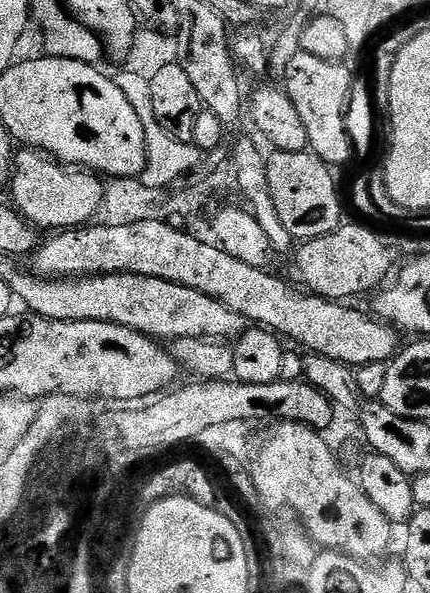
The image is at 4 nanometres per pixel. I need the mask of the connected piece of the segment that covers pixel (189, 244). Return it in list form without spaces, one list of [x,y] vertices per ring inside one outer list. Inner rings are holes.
[[[137,221],[135,224],[130,225],[83,225],[77,229],[67,229],[65,231],[60,231],[49,236],[50,240],[39,242],[38,247],[32,252],[32,260],[34,259],[34,264],[32,264],[32,270],[34,274],[41,275],[43,277],[89,277],[92,275],[143,275],[144,277],[156,277],[157,279],[163,279],[164,281],[172,281],[176,285],[184,285],[188,289],[196,289],[200,293],[204,293],[208,297],[212,297],[216,301],[220,301],[228,309],[232,309],[236,313],[240,313],[246,318],[251,324],[257,325],[259,327],[265,327],[266,330],[274,332],[275,335],[279,337],[285,337],[291,339],[294,344],[299,348],[305,349],[307,352],[313,353],[315,355],[323,355],[324,357],[332,357],[332,361],[340,361],[341,363],[346,363],[352,369],[357,369],[360,367],[372,365],[373,363],[385,363],[389,364],[390,360],[398,354],[400,350],[400,342],[398,343],[398,338],[400,338],[400,332],[397,327],[390,326],[389,323],[375,317],[373,314],[367,313],[365,315],[362,311],[357,311],[356,308],[350,307],[354,305],[347,305],[342,301],[335,301],[333,299],[322,299],[318,295],[312,295],[307,293],[305,290],[299,289],[297,286],[289,287],[282,279],[277,279],[274,275],[269,275],[269,270],[253,267],[252,265],[244,265],[244,261],[236,261],[236,257],[228,257],[228,253],[224,253],[221,247],[215,245],[213,242],[207,241],[205,243],[202,239],[197,239],[194,235],[189,235],[186,231],[181,231],[178,227],[173,227],[175,224],[173,222],[162,222],[162,221]]]

